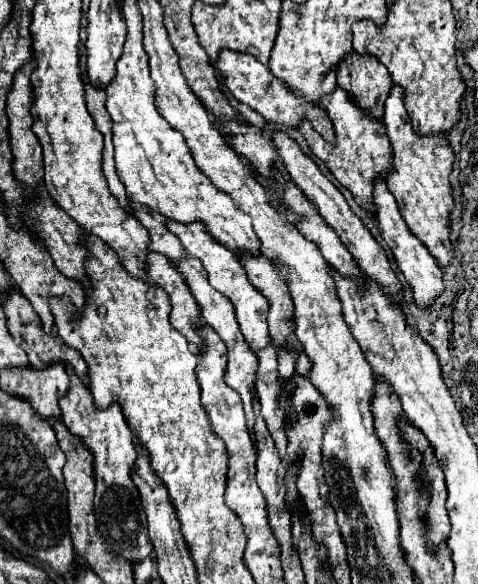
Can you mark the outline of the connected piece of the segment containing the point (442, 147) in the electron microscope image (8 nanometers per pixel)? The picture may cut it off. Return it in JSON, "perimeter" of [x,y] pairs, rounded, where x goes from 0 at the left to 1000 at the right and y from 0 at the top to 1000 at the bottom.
{"perimeter":[[[826,146],[818,152],[818,163],[805,176],[805,197],[801,211],[822,252],[822,283],[826,293],[810,303],[810,320],[826,334],[835,361],[860,392],[868,406],[877,406],[897,433],[914,443],[923,457],[935,457],[944,440],[948,440],[948,423],[944,423],[944,361],[952,354],[948,348],[948,324],[939,313],[939,300],[948,293],[948,255],[939,252],[939,241],[931,231],[897,231],[897,235],[877,235],[864,228],[856,197],[843,183],[843,156]]]}

